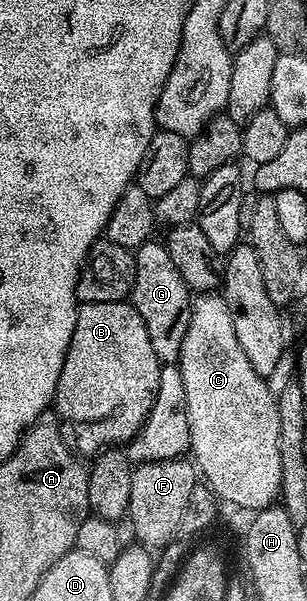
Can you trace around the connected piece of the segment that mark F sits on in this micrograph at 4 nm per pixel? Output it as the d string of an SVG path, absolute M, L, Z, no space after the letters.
M189 457L169 458L163 462L143 462L134 466L132 500L129 517L135 539L151 552L172 543L178 537L180 520L192 497L193 488L199 485L200 474Z

